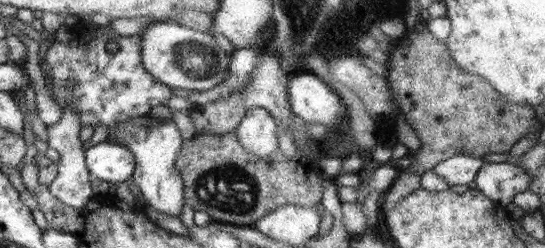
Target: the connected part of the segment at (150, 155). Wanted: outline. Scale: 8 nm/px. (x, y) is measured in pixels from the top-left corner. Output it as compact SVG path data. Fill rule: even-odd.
M147 116L118 121L112 140L127 147L135 157L135 172L131 179L139 187L147 205L175 217L180 217L185 205L185 183L176 169L177 155L183 146L183 137L173 120L153 123Z

